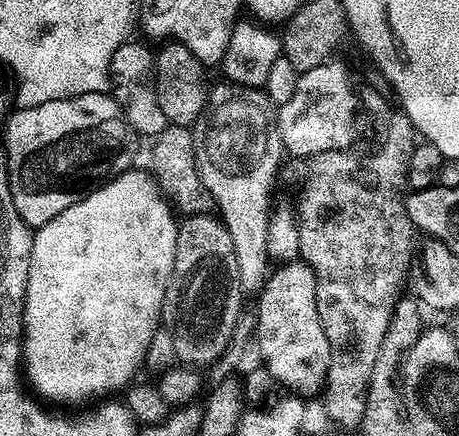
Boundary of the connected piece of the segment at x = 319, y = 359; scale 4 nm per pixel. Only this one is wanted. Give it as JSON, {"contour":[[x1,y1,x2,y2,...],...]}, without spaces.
{"contour":[[298,258,279,263,277,267,269,273,266,284,256,296,256,352,262,355,261,363,279,385,291,384,294,387,291,389,298,394,321,393,326,383,330,347,320,322,320,314,316,310,316,274]]}

